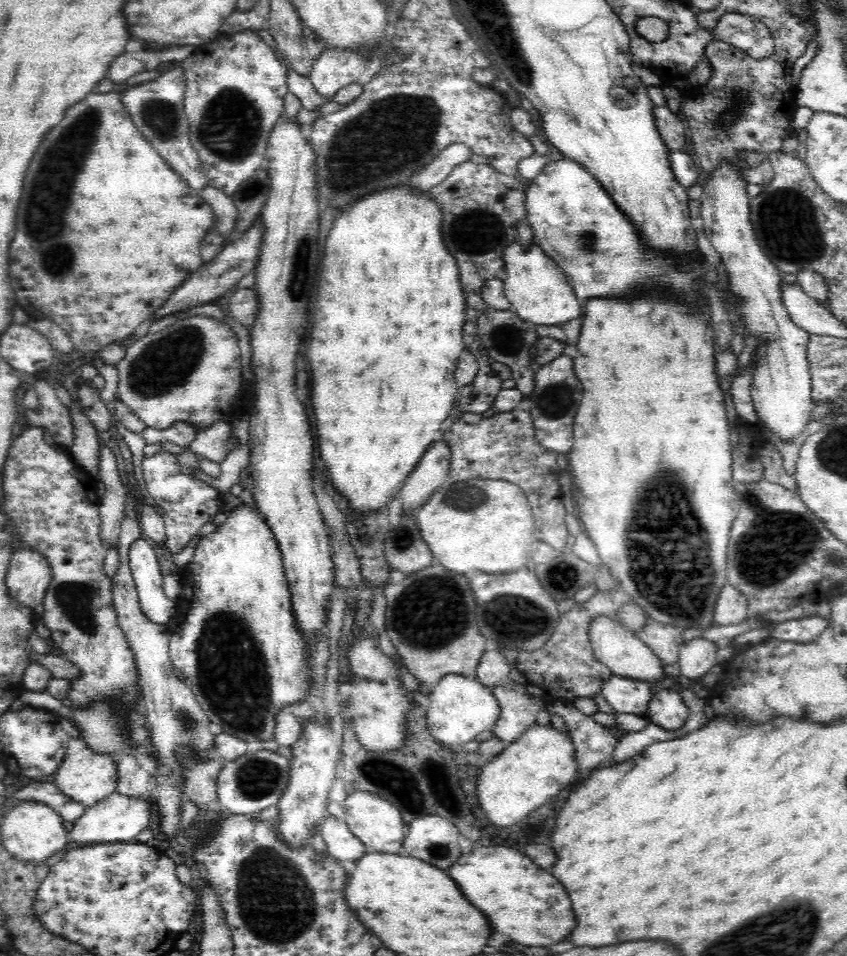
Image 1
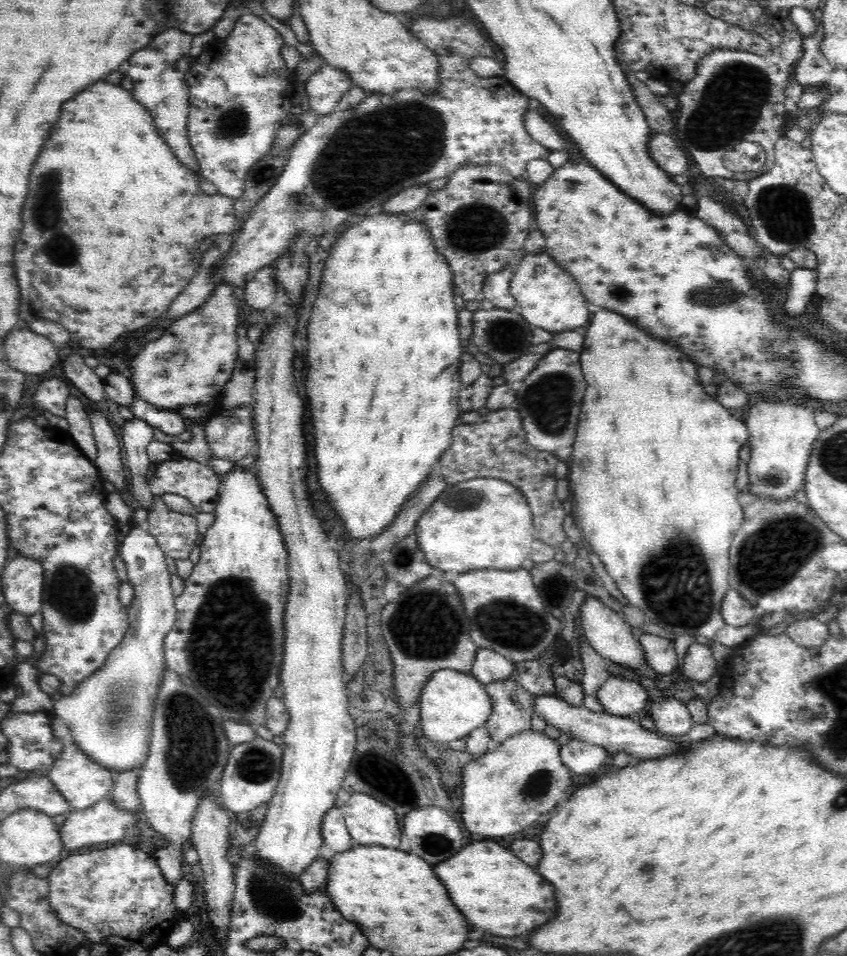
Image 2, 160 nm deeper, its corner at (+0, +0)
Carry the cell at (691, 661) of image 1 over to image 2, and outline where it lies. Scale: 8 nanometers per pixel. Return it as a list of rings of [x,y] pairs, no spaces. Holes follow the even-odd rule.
[[[692,643],[685,652],[683,674],[698,683],[710,680],[718,671],[718,663],[709,644]]]

